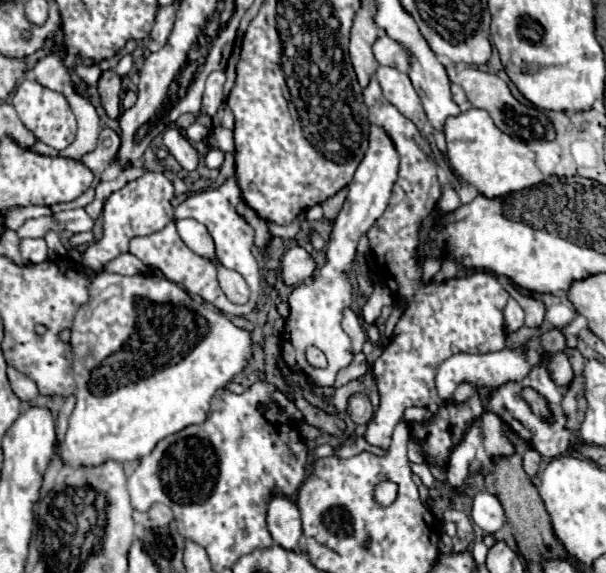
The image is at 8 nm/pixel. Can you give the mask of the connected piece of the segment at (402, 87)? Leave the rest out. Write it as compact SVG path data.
M380 66L376 70L376 78L382 86L382 92L384 92L384 98L394 104L408 120L412 120L418 130L422 132L422 128L426 126L426 112L420 104L420 98L408 78L408 74L404 72L398 72L390 66Z

